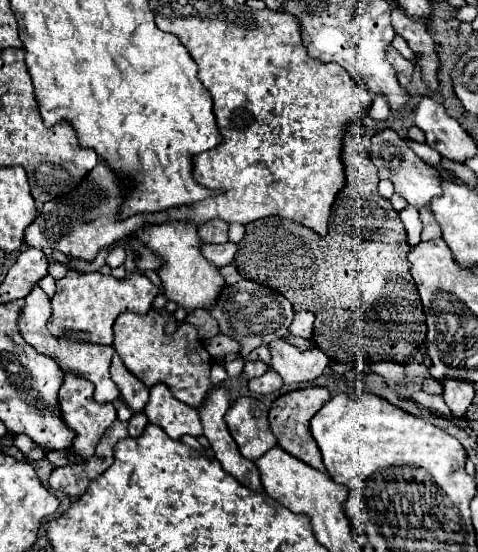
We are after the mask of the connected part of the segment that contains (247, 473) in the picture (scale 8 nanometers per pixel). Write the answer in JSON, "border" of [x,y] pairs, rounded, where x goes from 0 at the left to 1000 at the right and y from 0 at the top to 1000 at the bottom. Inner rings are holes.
{"border":[[[452,703],[427,728],[423,739],[414,739],[423,772],[427,772],[427,790],[439,797],[439,808],[452,819],[452,833],[464,841],[464,848],[490,862],[502,877],[531,891],[552,891],[548,873],[544,873],[544,855],[531,837],[515,833],[481,790],[477,775],[469,772],[469,750],[477,743],[477,707],[473,703]]]}

